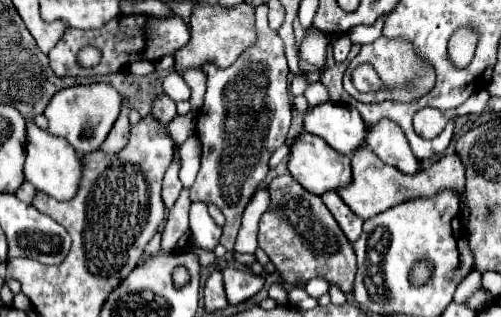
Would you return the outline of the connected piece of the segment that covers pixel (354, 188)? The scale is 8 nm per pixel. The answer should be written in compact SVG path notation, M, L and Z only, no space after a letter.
M362 147L362 149L358 149L358 151L354 153L354 157L352 157L352 185L348 185L346 189L340 189L338 195L344 199L344 203L346 203L358 217L370 219L370 217L378 215L380 211L386 211L386 207L392 207L394 203L402 203L402 201L408 201L408 199L414 199L414 197L430 197L430 195L436 195L438 191L452 189L452 191L456 191L456 195L458 195L458 199L460 199L462 215L468 217L466 199L464 199L464 195L462 195L464 185L466 185L466 179L464 179L464 165L460 163L460 159L458 159L456 153L442 157L442 159L436 161L432 167L422 169L422 171L416 173L416 175L406 175L406 173L400 173L396 167L390 167L390 165L382 163L370 149Z

